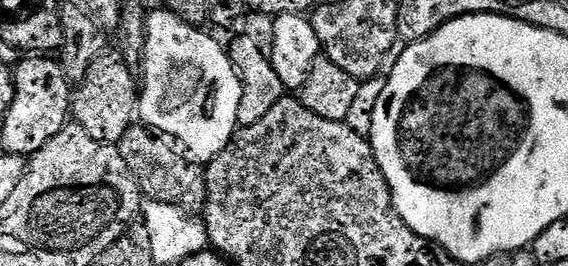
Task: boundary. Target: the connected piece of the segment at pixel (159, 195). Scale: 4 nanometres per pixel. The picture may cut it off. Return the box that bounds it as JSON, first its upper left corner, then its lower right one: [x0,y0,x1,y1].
[116,124,207,212]

